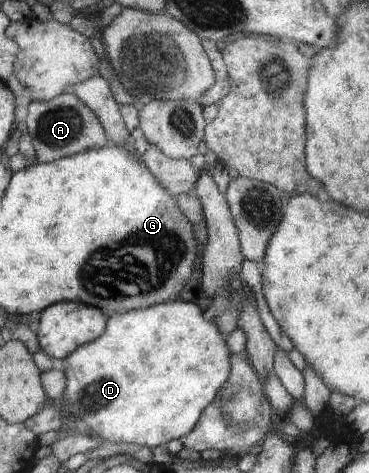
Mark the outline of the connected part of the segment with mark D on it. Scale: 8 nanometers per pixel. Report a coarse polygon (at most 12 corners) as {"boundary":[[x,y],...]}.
{"boundary":[[175,300],[64,359],[67,412],[106,443],[189,434],[229,376]]}

